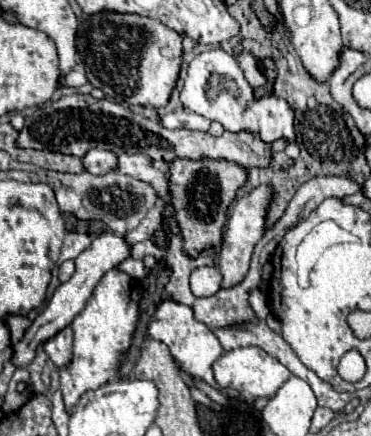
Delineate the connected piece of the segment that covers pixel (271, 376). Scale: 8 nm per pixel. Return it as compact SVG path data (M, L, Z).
M244 347L244 349L234 349L224 353L214 363L213 371L222 387L234 387L236 391L242 393L246 401L254 401L258 397L274 397L276 391L290 377L290 371L276 359L268 357L266 351L262 351L260 347Z

